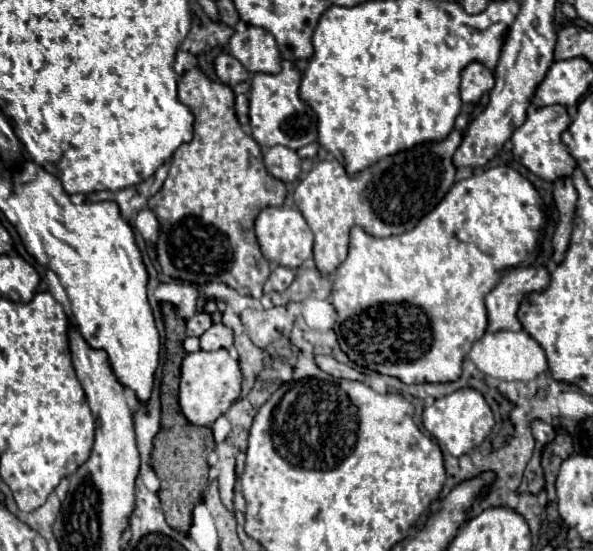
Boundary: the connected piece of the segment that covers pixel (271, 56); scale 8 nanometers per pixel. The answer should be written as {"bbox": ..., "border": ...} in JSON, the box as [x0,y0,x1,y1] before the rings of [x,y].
{"bbox":[228,27,280,73],"border":[[[244,27],[230,37],[228,53],[250,73],[280,73],[280,51],[274,37],[262,27]]]}

